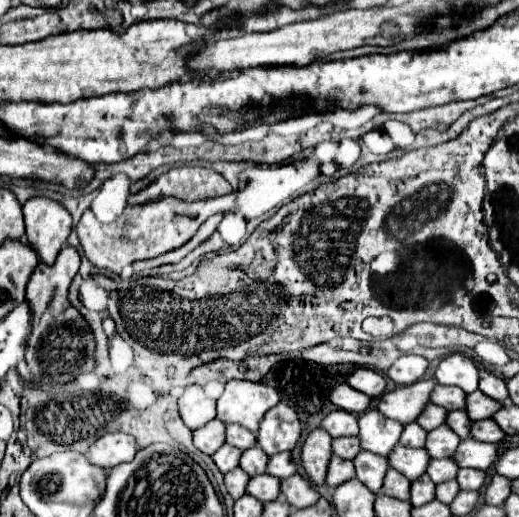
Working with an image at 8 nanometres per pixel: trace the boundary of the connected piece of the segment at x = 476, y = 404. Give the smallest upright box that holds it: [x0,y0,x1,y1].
[466,390,500,420]

